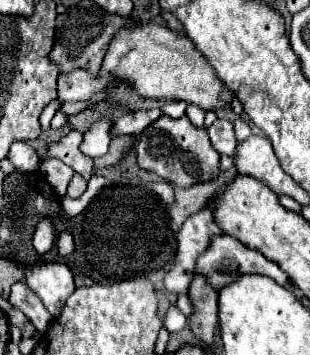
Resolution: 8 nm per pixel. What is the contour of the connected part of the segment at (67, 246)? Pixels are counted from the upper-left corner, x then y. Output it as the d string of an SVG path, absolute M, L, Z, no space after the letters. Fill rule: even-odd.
M63 230L63 232L59 234L59 256L65 258L65 256L73 254L73 250L75 250L75 246L73 246L73 236L71 236L67 230Z

